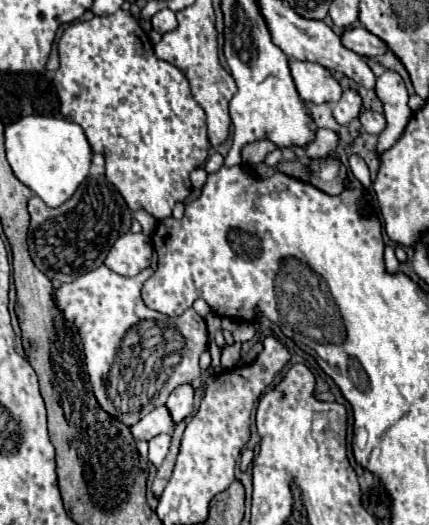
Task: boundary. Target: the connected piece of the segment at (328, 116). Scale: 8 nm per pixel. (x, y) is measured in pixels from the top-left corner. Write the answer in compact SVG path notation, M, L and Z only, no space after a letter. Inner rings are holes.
M306 102L306 108L310 110L312 114L312 120L318 128L330 128L330 130L336 130L340 132L342 128L336 124L334 116L332 116L332 106L328 102L324 104L314 104L314 102Z

